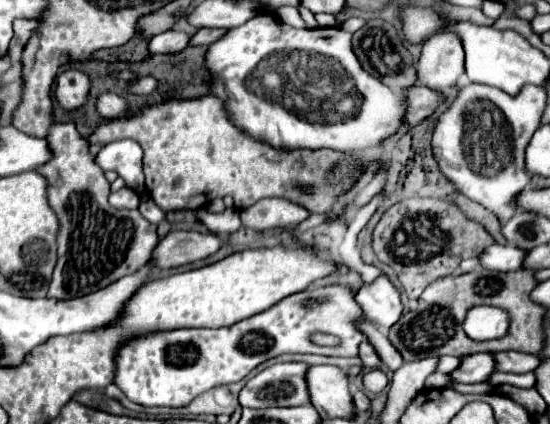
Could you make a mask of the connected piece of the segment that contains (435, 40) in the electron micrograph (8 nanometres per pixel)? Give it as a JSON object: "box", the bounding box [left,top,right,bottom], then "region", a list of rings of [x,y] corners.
{"box":[418,32,464,92],"region":[[[440,32],[430,36],[422,46],[418,60],[418,84],[444,92],[456,86],[464,74],[464,50],[454,32]]]}

